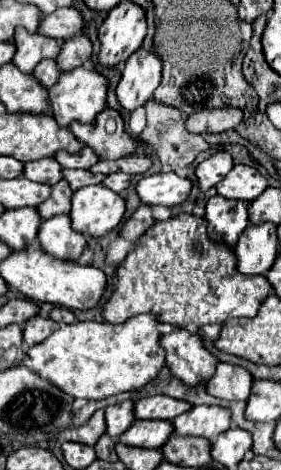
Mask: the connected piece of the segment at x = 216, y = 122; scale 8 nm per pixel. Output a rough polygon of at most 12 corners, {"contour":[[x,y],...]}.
{"contour":[[234,107],[192,113],[186,129],[192,133],[220,133],[242,121]]}

